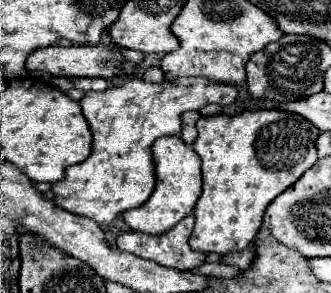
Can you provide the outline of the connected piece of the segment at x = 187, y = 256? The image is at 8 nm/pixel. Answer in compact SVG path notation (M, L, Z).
M194 214L180 220L180 224L176 224L176 228L172 228L172 232L166 232L164 236L128 232L118 236L116 244L120 250L132 250L132 254L146 260L154 260L156 264L181 271L194 270L206 262L206 254L190 248L188 238L192 234L192 228Z

